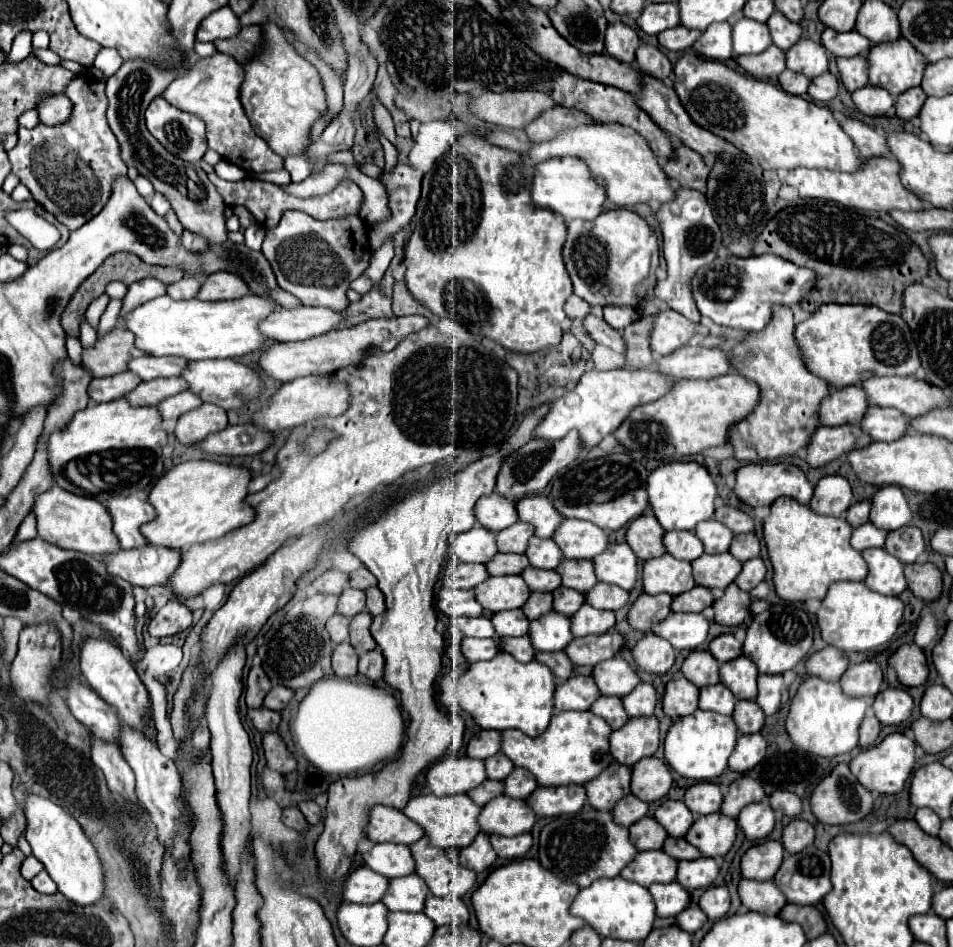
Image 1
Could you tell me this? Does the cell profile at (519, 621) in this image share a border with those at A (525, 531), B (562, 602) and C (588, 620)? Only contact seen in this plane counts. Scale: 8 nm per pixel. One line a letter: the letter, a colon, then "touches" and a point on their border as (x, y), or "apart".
A: apart
B: apart
C: apart

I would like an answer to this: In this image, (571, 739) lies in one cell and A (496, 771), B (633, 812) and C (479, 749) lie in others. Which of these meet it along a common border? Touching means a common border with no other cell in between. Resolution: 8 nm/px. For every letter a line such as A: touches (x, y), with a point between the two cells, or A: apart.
A: touches (508, 758)
B: apart
C: touches (501, 742)

